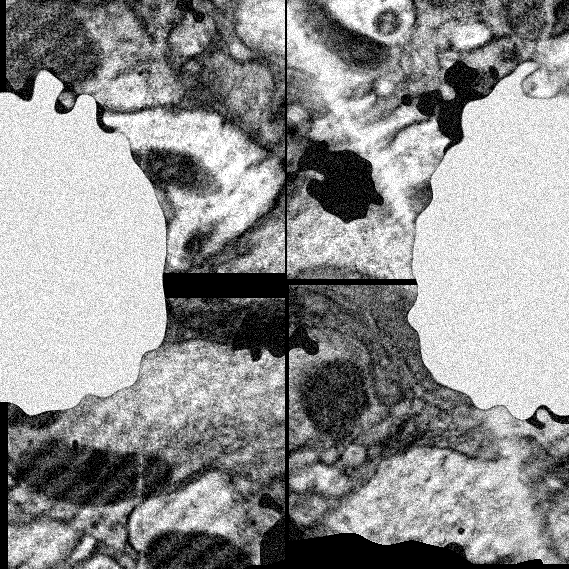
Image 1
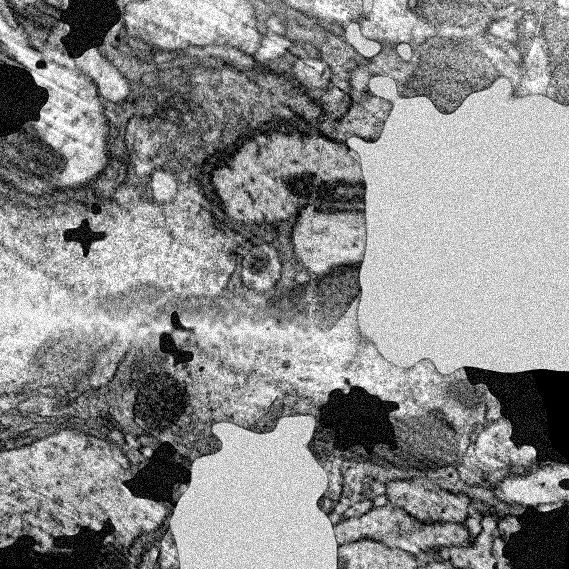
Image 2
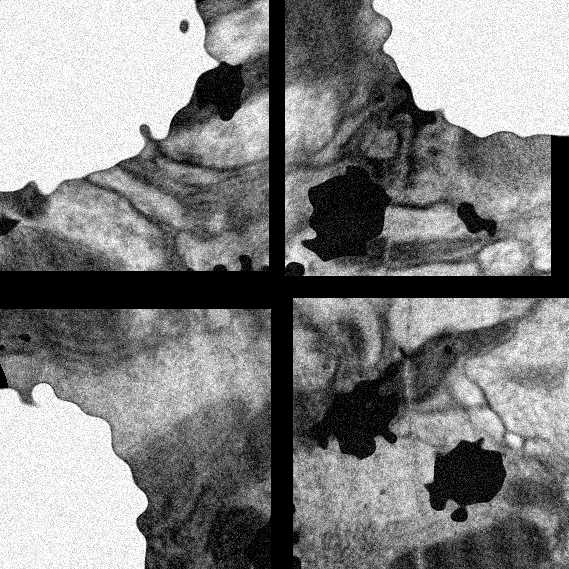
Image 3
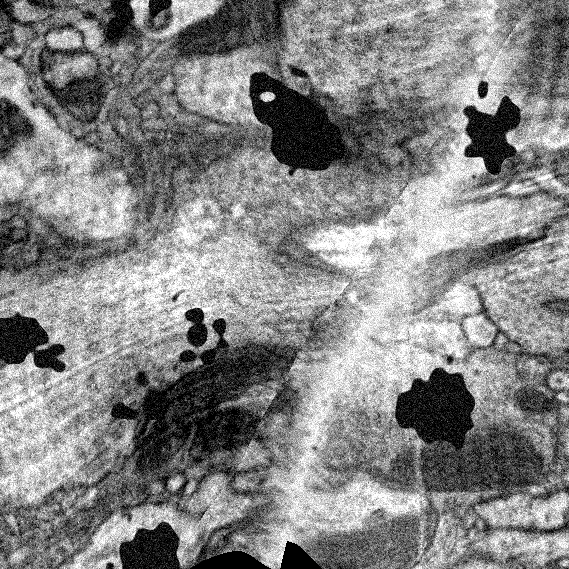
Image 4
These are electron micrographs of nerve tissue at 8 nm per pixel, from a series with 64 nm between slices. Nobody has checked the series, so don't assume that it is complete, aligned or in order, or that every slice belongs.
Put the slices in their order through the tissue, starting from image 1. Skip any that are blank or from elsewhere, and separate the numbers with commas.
1, 3, 2, 4

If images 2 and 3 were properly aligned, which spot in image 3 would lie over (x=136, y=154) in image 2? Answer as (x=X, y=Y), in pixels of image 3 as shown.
(x=188, y=259)

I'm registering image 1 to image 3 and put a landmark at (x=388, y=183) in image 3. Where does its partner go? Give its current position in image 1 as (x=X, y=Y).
(x=167, y=82)

